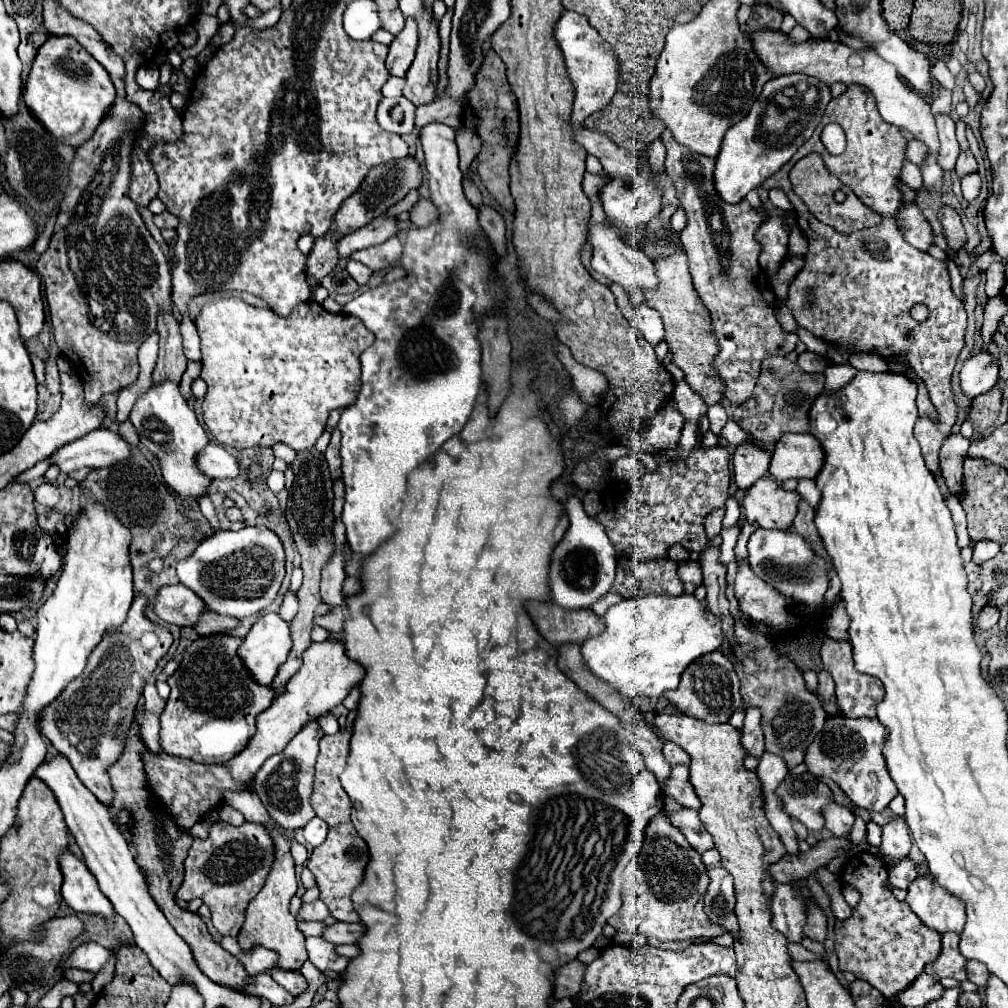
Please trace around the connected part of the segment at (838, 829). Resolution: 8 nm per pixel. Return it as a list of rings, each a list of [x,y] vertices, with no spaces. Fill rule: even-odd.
[[[828,804],[826,810],[822,812],[822,816],[824,816],[824,822],[828,822],[826,826],[834,836],[850,834],[850,828],[854,824],[854,814],[848,808],[838,806],[838,804]]]

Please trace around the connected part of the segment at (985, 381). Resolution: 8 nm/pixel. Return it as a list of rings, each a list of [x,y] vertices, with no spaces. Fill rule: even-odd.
[[[982,350],[968,358],[960,372],[960,388],[968,398],[976,398],[998,382],[998,356]]]

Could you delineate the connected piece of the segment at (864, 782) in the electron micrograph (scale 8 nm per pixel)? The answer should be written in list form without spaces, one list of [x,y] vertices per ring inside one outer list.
[[[828,718],[820,734],[816,734],[814,742],[808,746],[804,764],[808,766],[808,772],[834,780],[856,806],[870,812],[884,812],[888,802],[892,802],[892,798],[898,794],[882,756],[884,738],[886,728],[878,718]]]

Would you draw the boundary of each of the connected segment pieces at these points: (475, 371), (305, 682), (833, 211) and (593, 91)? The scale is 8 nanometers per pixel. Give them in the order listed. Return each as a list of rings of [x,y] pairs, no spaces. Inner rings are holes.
[[[432,122],[428,126],[424,126],[420,130],[420,142],[422,142],[422,148],[424,148],[424,156],[426,156],[426,170],[428,170],[428,184],[430,184],[430,200],[432,204],[438,208],[440,212],[440,222],[428,226],[428,228],[412,228],[410,234],[408,234],[408,240],[404,244],[404,252],[402,252],[402,258],[400,258],[400,266],[404,266],[408,270],[408,276],[402,278],[402,280],[396,280],[396,282],[386,282],[386,284],[380,284],[378,288],[368,288],[364,290],[364,294],[356,296],[354,300],[350,300],[346,306],[342,306],[344,312],[352,314],[352,316],[358,316],[364,326],[374,334],[374,342],[372,346],[368,346],[368,350],[362,352],[360,356],[360,362],[362,362],[362,388],[360,388],[360,394],[356,398],[356,402],[352,406],[348,406],[346,410],[342,410],[342,416],[340,416],[340,422],[338,422],[338,428],[341,432],[341,446],[340,456],[342,460],[341,479],[346,484],[346,502],[344,502],[342,512],[342,522],[346,526],[346,534],[348,534],[348,544],[350,548],[356,552],[356,554],[362,554],[362,556],[368,556],[374,548],[378,548],[380,542],[384,542],[388,536],[392,536],[398,526],[400,526],[400,512],[402,512],[402,506],[404,506],[404,498],[406,498],[406,476],[416,468],[420,466],[422,462],[426,462],[448,438],[456,436],[464,424],[468,422],[468,416],[470,412],[474,410],[476,406],[476,398],[478,398],[478,392],[480,392],[480,382],[482,382],[482,368],[480,368],[480,342],[476,338],[478,334],[478,326],[480,322],[484,320],[484,316],[492,314],[492,312],[506,312],[506,292],[504,288],[498,284],[500,280],[490,272],[490,260],[488,256],[484,256],[480,250],[474,250],[474,248],[468,248],[462,244],[462,240],[470,238],[474,240],[474,236],[482,236],[482,228],[478,224],[478,214],[476,210],[470,206],[470,202],[466,200],[464,192],[462,192],[462,172],[458,168],[458,148],[456,148],[456,132],[450,128],[450,126],[444,126],[444,124],[438,124],[438,122]]]
[[[326,640],[322,644],[312,644],[304,656],[300,670],[288,680],[284,694],[278,694],[268,710],[256,718],[256,734],[250,738],[248,746],[228,762],[236,782],[248,782],[256,776],[266,758],[282,752],[286,744],[316,716],[330,712],[338,706],[352,686],[364,678],[364,668],[352,662],[344,654],[344,644],[338,640]]]
[[[808,154],[804,156],[802,160],[798,160],[794,164],[794,168],[790,170],[790,182],[792,182],[792,188],[794,192],[806,202],[808,210],[824,224],[836,228],[838,232],[856,232],[856,230],[862,230],[862,228],[870,228],[870,226],[876,226],[880,222],[880,216],[876,212],[872,212],[868,206],[864,206],[856,196],[854,192],[840,184],[826,168],[824,160],[820,160],[820,154]],[[836,190],[842,190],[846,192],[846,200],[842,204],[838,204],[834,200],[834,192]]]
[[[568,10],[562,12],[560,20],[556,22],[554,36],[556,36],[556,42],[562,50],[562,54],[564,54],[570,80],[576,88],[572,124],[576,128],[580,128],[590,114],[602,110],[612,100],[612,96],[616,94],[616,90],[618,90],[618,60],[612,52],[612,48],[590,26],[586,16],[580,16],[576,12],[568,12]]]

